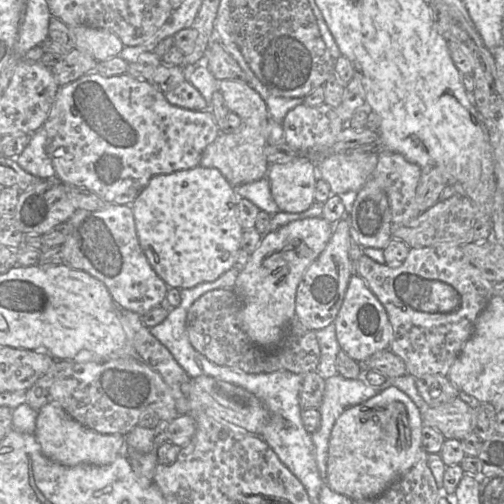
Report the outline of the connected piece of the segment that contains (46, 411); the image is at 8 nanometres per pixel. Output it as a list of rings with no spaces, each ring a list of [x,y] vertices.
[[[47,403],[37,412],[35,437],[42,453],[54,462],[65,466],[80,464],[107,465],[124,451],[125,436],[101,434],[87,428],[70,417],[60,406]]]

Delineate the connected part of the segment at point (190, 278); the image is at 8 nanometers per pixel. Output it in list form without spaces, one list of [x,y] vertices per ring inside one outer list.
[[[198,165],[153,176],[131,205],[140,246],[156,274],[169,288],[190,289],[213,282],[234,266],[244,229],[239,221],[239,197],[216,168]]]

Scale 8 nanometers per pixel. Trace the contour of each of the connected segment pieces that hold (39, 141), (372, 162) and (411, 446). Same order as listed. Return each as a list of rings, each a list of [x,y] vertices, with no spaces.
[[[41,128],[30,136],[28,145],[15,157],[15,161],[24,171],[41,180],[56,179],[52,161],[45,150],[45,142],[46,132]]]
[[[347,152],[330,155],[316,164],[318,177],[326,181],[332,195],[358,192],[376,169],[378,154],[362,156]]]
[[[394,386],[345,409],[331,432],[325,483],[353,501],[380,496],[416,463],[422,450],[422,428],[420,409]]]

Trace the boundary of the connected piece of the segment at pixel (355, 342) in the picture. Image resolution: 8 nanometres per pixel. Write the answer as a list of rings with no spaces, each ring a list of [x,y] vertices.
[[[359,275],[349,280],[344,300],[334,321],[336,339],[340,348],[357,362],[388,349],[391,342],[391,325],[382,303]]]

